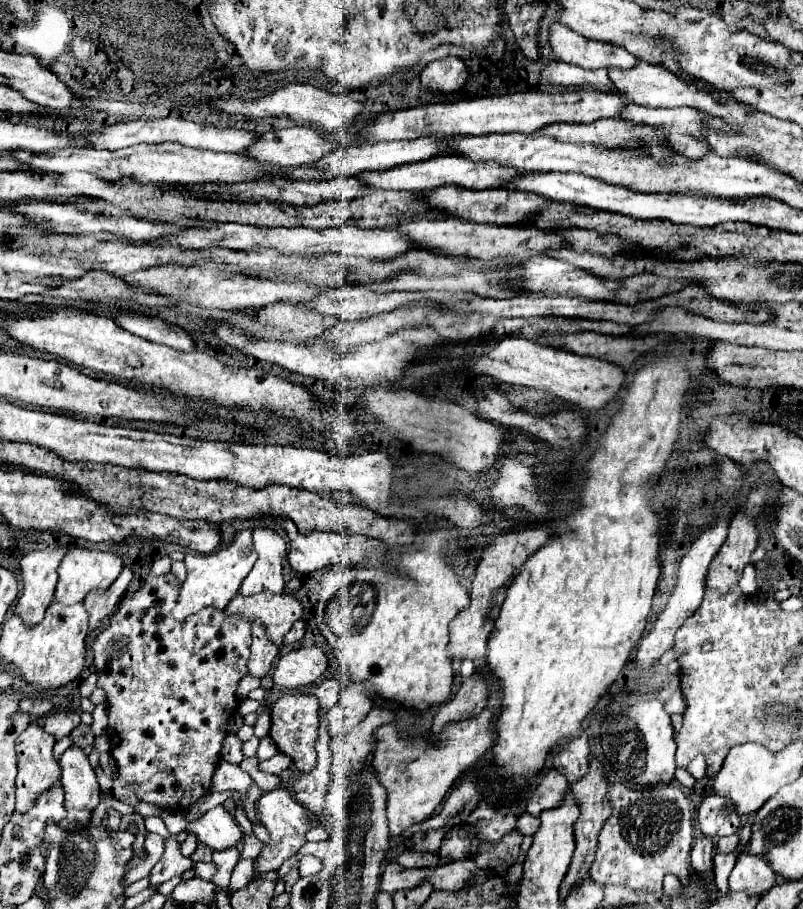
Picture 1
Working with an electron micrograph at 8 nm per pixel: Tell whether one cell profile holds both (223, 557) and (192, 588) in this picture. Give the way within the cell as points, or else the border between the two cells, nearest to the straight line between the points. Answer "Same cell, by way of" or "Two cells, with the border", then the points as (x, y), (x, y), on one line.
Same cell, by way of (210, 571)

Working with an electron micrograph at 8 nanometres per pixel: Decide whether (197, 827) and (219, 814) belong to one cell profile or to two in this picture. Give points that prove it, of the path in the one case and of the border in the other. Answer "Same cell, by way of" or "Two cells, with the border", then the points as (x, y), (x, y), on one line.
Same cell, by way of (209, 826)

